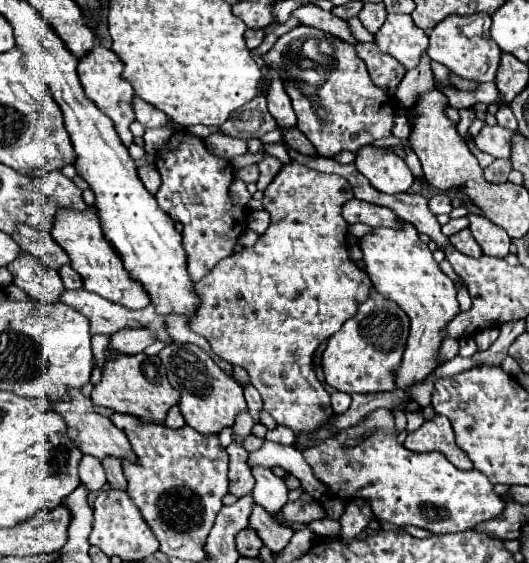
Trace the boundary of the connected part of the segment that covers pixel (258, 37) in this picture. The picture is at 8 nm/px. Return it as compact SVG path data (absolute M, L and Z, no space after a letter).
M246 30L244 38L246 38L246 46L252 50L252 48L256 48L256 46L262 44L262 40L264 40L264 30Z

